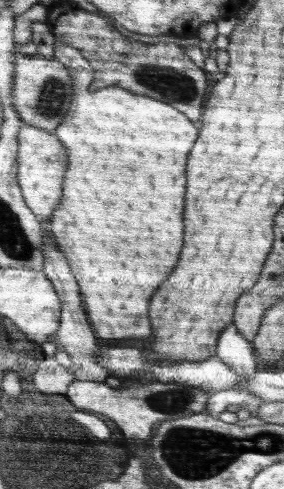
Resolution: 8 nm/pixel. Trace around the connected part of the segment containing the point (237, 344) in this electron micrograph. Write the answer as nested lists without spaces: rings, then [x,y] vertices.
[[[231,324],[222,332],[217,348],[219,360],[235,368],[243,376],[252,376],[258,370],[258,364],[253,354],[253,342],[242,336],[242,333]]]

